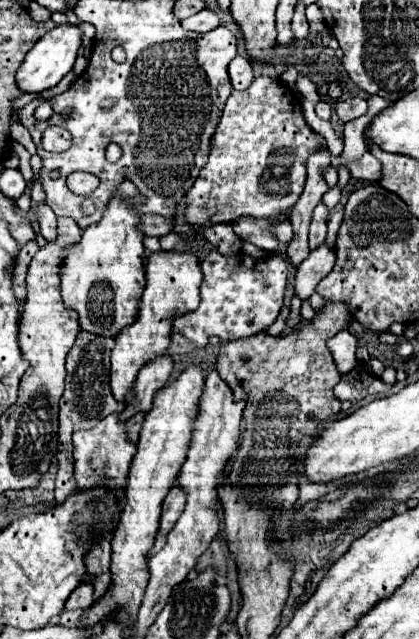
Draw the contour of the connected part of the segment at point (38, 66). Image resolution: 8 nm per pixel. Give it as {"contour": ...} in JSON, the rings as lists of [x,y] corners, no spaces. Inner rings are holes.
{"contour":[[[74,23],[56,25],[48,35],[42,35],[36,45],[28,51],[24,63],[16,71],[16,83],[24,93],[40,93],[44,89],[52,89],[60,83],[60,79],[74,67],[76,53],[82,45],[82,29]]]}

